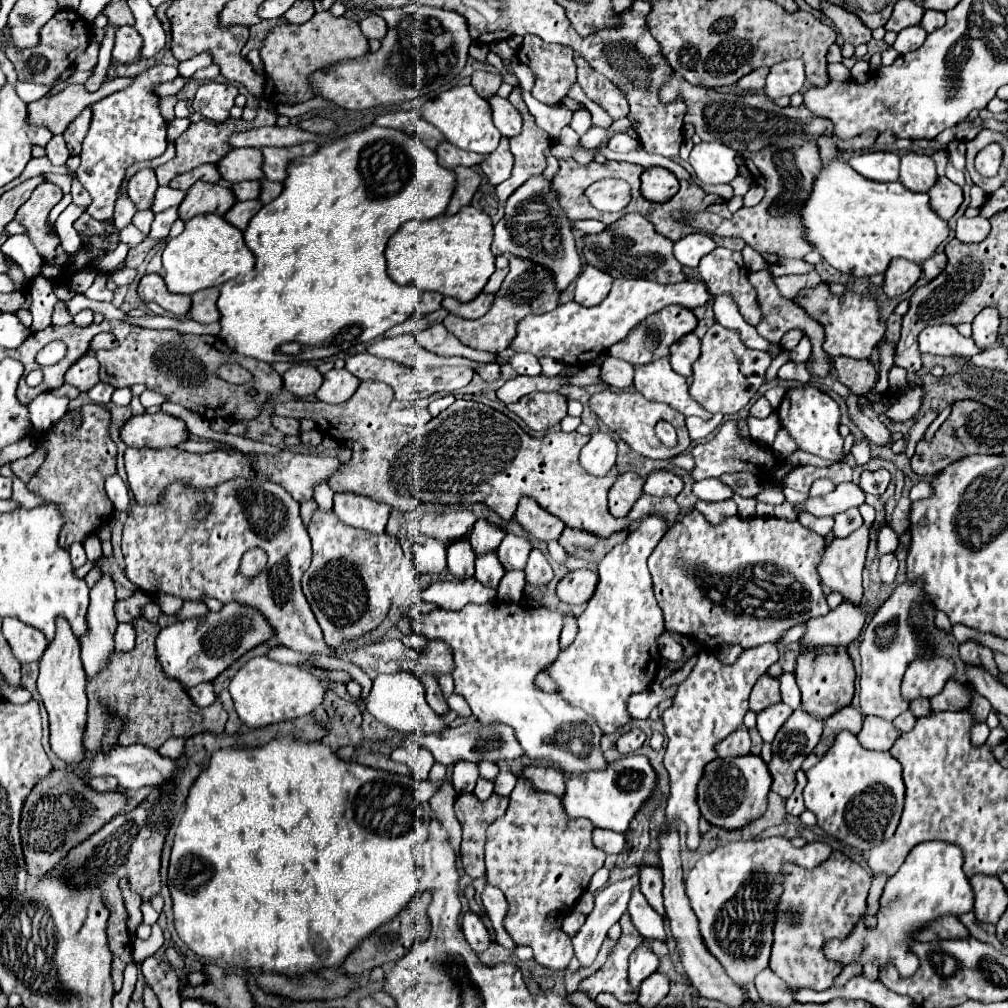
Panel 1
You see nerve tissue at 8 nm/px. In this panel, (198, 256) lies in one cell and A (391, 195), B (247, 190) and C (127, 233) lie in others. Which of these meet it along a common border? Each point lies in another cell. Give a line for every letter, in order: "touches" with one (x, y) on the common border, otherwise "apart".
A: touches (246, 243)
B: apart
C: apart

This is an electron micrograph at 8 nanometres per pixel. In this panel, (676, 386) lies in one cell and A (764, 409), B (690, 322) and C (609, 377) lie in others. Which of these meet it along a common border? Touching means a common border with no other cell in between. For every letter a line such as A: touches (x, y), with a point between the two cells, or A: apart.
A: apart
B: touches (651, 361)
C: touches (633, 375)

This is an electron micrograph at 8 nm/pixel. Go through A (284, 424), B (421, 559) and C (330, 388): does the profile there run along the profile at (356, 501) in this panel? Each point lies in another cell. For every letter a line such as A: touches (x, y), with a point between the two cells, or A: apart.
A: apart
B: apart
C: apart

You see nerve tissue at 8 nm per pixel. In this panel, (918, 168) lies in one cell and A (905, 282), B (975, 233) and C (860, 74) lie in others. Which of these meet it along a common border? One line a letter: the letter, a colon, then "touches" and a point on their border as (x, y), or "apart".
A: apart
B: apart
C: apart

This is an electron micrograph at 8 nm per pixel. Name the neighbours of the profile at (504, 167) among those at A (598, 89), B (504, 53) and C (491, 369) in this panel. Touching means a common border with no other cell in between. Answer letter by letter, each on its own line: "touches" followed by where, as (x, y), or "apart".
A: apart
B: apart
C: apart

